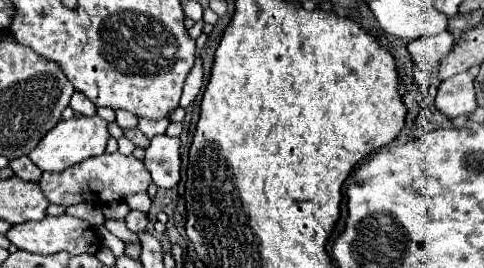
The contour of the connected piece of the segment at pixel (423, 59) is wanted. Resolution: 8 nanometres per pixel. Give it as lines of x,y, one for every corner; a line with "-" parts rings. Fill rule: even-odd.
445,31
443,35
423,37
423,39
409,43
407,51
411,53
413,63
417,67
431,71
441,65
441,61
449,55
451,47
453,47
453,35
449,31

